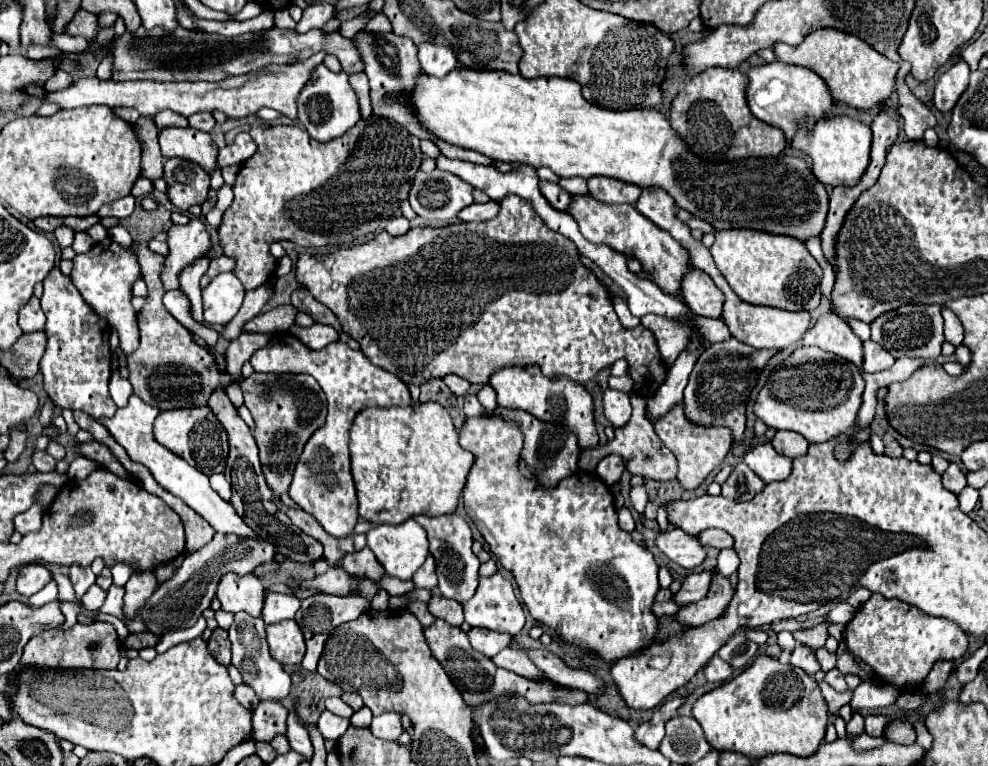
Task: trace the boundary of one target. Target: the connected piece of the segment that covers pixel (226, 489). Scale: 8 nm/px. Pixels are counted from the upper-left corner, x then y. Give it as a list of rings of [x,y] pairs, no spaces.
[[[219,473],[219,475],[211,475],[209,477],[209,481],[211,481],[211,485],[213,485],[213,489],[223,497],[223,499],[231,499],[231,483]]]

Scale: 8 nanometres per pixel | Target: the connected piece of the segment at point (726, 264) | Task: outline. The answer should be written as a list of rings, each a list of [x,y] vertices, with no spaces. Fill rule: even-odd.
[[[751,229],[717,231],[711,255],[727,279],[729,287],[751,305],[767,305],[785,311],[813,311],[821,301],[821,277],[819,263],[811,257],[807,247],[787,235],[769,235]]]

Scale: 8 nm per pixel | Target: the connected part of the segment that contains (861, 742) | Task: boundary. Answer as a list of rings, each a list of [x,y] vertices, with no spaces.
[[[863,733],[861,737],[853,739],[851,743],[853,743],[853,747],[855,747],[855,749],[873,749],[873,747],[883,745],[883,743],[885,743],[885,739],[883,739],[883,737],[875,739],[875,737],[869,737],[869,735],[865,735],[865,733]]]

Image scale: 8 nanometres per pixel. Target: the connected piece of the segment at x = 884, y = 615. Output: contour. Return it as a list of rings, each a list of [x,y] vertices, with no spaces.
[[[871,595],[871,599],[857,609],[855,617],[845,627],[845,643],[853,657],[869,663],[879,679],[899,689],[915,689],[923,683],[933,663],[961,659],[969,647],[967,635],[957,623],[925,615],[915,605],[881,595]]]

